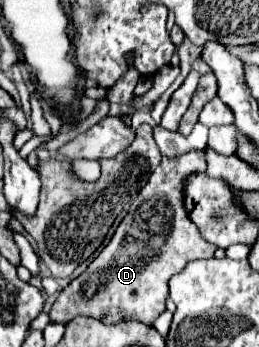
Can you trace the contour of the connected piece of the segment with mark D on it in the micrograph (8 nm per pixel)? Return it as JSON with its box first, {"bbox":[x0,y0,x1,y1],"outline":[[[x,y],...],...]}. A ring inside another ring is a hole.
{"bbox":[50,150,216,324],"outline":[[[192,150],[176,160],[162,158],[162,164],[150,174],[106,248],[78,278],[58,292],[50,308],[50,320],[66,324],[84,314],[100,318],[102,322],[136,318],[144,324],[152,324],[166,310],[168,280],[182,272],[188,262],[210,258],[216,252],[214,244],[202,240],[182,208],[182,176],[186,176],[186,172],[206,169],[207,162],[201,150]]]}

